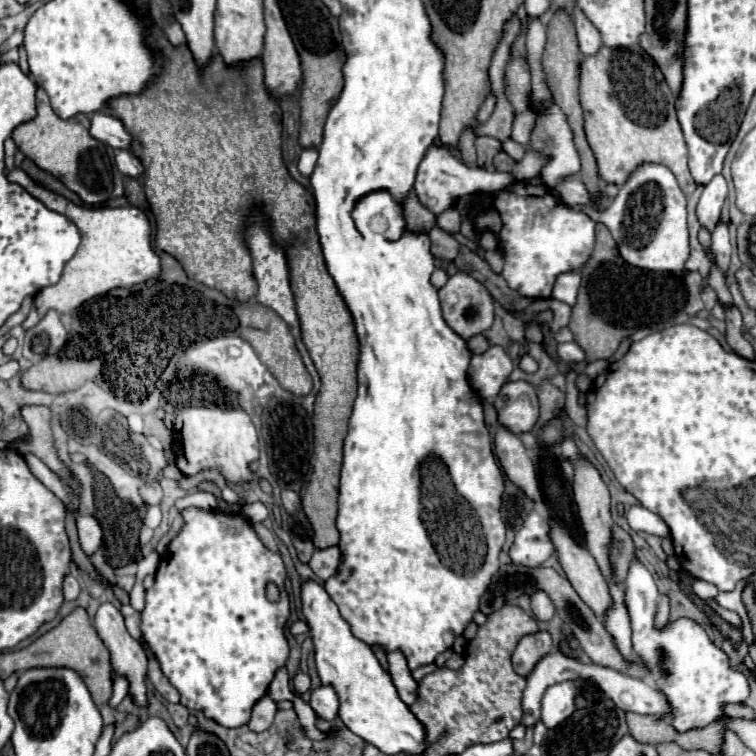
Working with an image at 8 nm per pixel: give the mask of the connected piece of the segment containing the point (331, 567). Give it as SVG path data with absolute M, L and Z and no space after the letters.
M332 546L326 550L316 550L310 560L310 568L320 580L328 580L332 574L336 574L338 562L340 562L340 550L338 546Z

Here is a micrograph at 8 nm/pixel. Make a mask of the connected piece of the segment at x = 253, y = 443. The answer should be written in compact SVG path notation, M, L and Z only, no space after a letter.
M190 408L180 416L180 440L184 450L186 466L178 466L182 474L194 476L202 470L218 468L226 482L244 486L252 482L250 462L258 460L258 434L250 416L240 410L212 410L212 408Z

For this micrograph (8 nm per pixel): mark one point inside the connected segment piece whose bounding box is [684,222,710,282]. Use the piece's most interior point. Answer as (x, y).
(697, 256)

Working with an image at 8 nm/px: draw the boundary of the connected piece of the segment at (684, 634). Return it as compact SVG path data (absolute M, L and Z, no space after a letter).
M634 560L630 564L628 576L624 580L626 588L626 606L630 610L630 624L632 624L632 640L634 640L634 654L638 660L650 670L648 682L656 686L670 704L670 724L678 732L686 732L692 728L704 728L716 718L724 716L724 704L742 704L750 696L750 682L744 676L744 672L736 670L730 662L730 658L708 638L706 630L692 618L678 618L670 620L664 628L656 628L654 614L658 608L658 590L654 584L652 574L646 570L646 566L640 560Z

